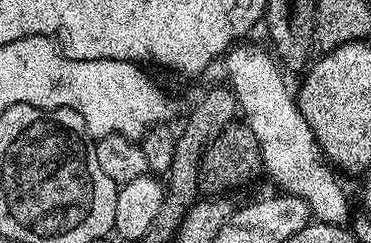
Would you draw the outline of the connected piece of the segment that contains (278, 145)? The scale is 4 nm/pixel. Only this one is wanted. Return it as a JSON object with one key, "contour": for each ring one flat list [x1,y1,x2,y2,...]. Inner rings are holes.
{"contour":[[234,44,224,55,225,70,229,73,228,83,231,85,238,107,243,111,244,125,255,132,255,140,259,140,261,149,261,164,266,175,270,174,281,185,280,189,287,194,294,194,302,198,309,206,309,213,318,222,325,222,329,226,345,226,350,221,349,198,341,187,339,179,333,176,334,171,323,157,319,144,313,139,311,128,297,106,297,99,285,87,282,67,275,61,274,55,268,49,260,50,257,46]]}

